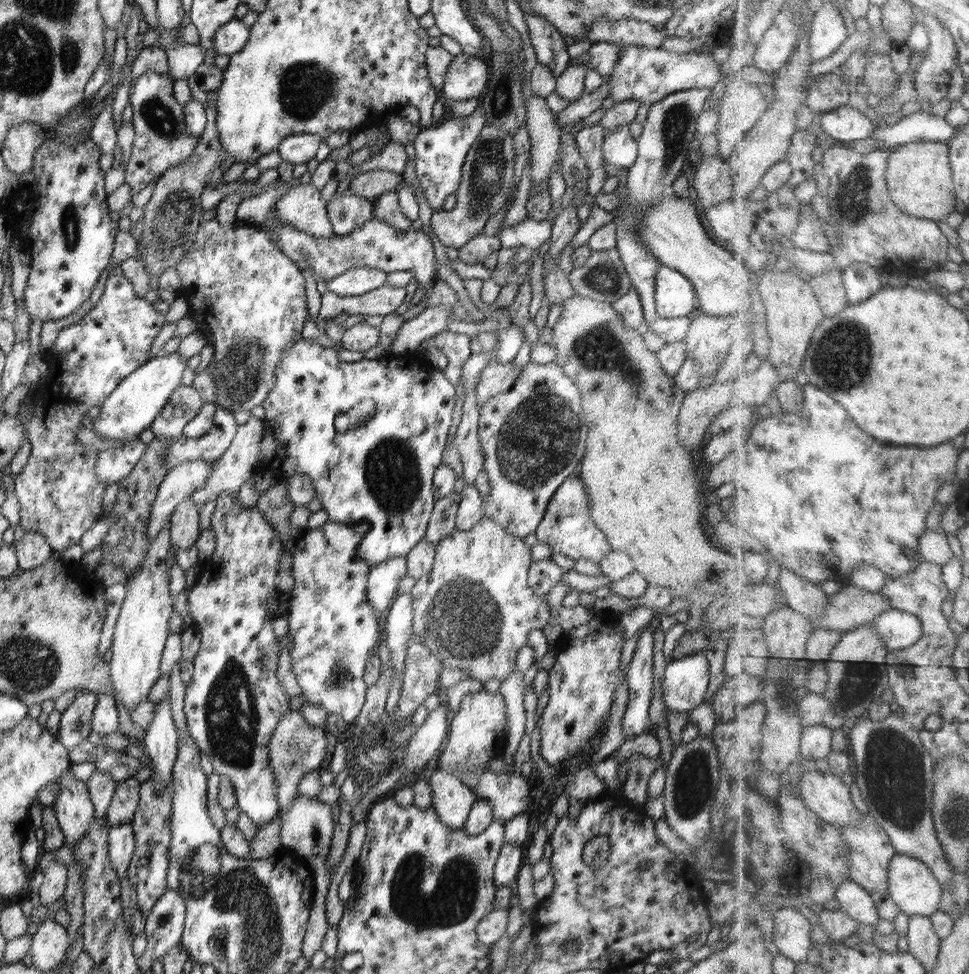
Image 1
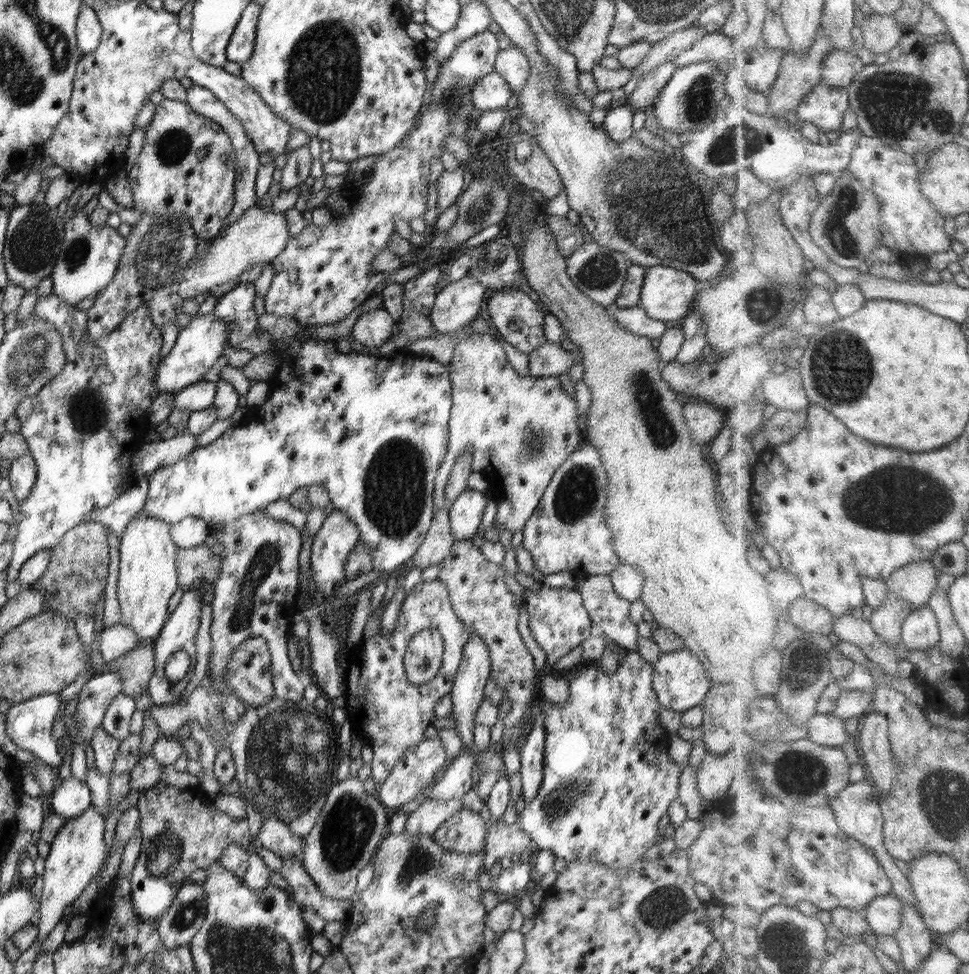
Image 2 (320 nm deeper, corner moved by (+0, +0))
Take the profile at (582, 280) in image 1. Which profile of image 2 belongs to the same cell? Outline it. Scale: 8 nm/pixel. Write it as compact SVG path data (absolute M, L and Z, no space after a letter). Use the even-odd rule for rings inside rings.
M597 242L584 243L567 257L567 273L572 282L594 302L606 307L614 306L632 262L622 252L600 246Z

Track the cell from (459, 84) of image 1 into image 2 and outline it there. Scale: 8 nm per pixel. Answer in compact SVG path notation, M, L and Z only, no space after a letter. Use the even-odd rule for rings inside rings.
M492 71L474 83L471 99L475 109L492 111L513 107L513 90L501 74Z

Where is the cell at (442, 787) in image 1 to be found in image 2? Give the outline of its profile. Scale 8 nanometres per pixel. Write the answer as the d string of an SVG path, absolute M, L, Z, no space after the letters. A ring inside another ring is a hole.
M460 809L443 822L433 834L437 843L453 852L462 854L481 854L486 856L487 824L484 819L474 811Z

